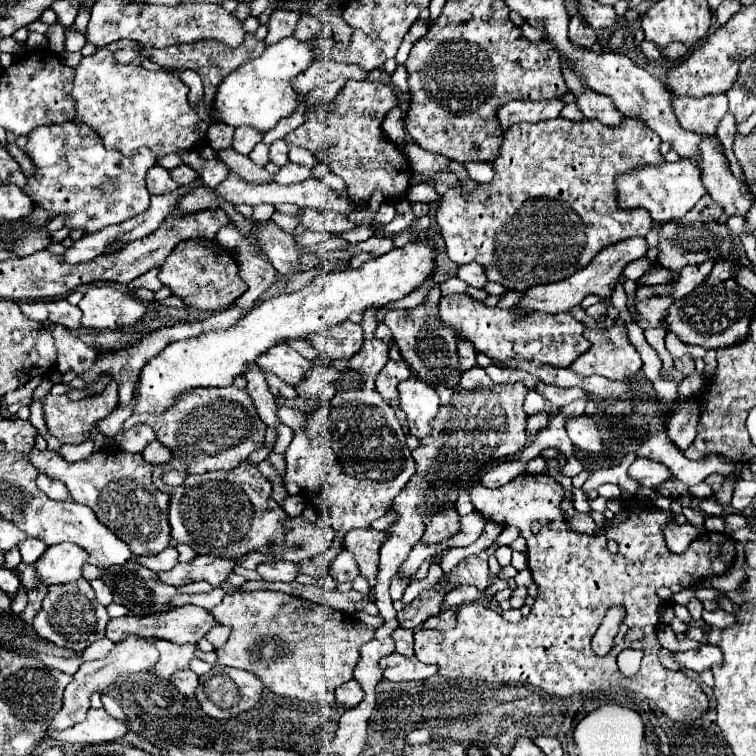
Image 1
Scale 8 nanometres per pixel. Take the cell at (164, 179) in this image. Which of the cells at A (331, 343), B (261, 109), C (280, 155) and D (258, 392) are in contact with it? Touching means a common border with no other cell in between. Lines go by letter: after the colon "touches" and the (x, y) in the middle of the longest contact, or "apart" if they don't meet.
A: apart
B: apart
C: apart
D: apart

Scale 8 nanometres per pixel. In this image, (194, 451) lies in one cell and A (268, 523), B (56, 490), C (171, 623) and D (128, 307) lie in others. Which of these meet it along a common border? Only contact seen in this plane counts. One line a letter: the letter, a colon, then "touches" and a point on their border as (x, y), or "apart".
A: touches (215, 470)
B: apart
C: apart
D: apart

